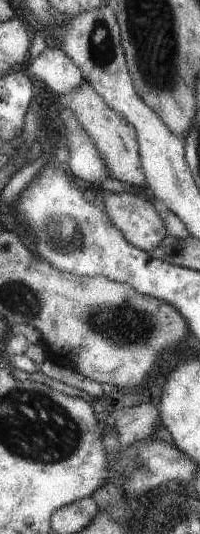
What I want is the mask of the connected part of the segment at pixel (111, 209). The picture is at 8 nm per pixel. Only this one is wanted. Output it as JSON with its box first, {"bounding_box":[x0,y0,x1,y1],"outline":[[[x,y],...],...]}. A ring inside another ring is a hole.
{"bounding_box":[102,191,164,253],"outline":[[[104,191],[102,204],[112,224],[123,233],[129,245],[150,253],[162,242],[164,222],[140,193]]]}

